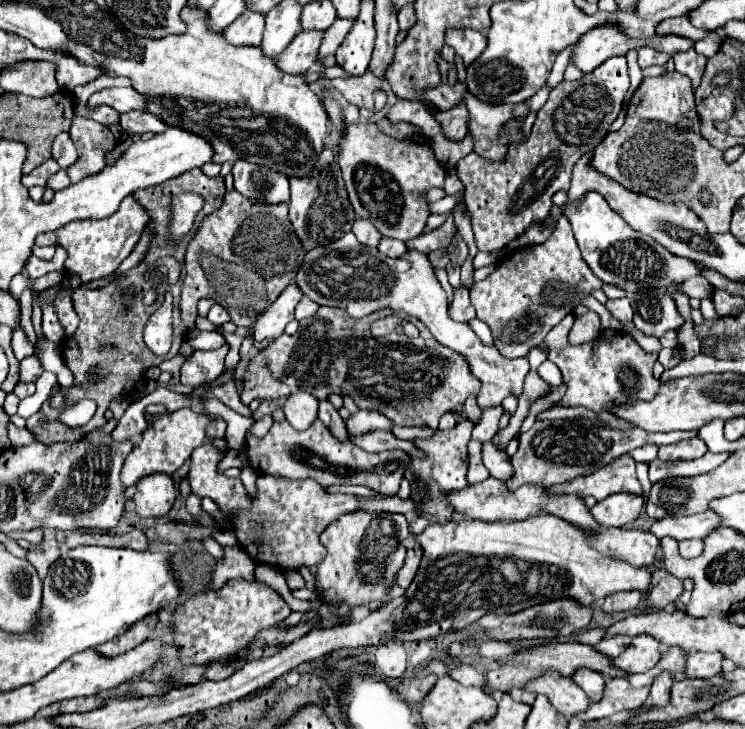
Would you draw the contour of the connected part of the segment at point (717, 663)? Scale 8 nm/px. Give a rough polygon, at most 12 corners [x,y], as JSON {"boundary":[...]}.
{"boundary":[[691,652],[687,678],[713,678],[721,672],[719,652]]}

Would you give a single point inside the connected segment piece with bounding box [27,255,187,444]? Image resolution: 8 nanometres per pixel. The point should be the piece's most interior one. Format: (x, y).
(106, 314)

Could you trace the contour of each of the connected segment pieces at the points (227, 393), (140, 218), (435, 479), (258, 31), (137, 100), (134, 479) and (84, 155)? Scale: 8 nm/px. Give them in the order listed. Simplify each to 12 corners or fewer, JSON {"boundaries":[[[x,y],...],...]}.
{"boundaries":[[[235,379],[200,395],[220,400],[237,413],[251,418],[249,406],[239,398]],[[126,196],[101,220],[51,232],[81,284],[111,276],[149,216]],[[473,422],[413,440],[411,494],[419,516],[451,518],[449,492],[467,482]],[[247,10],[223,32],[231,46],[259,46],[263,14]],[[133,88],[95,92],[87,104],[109,104],[117,112],[145,110]],[[191,408],[155,418],[133,446],[123,486],[173,474],[211,420]],[[75,116],[69,134],[79,152],[71,182],[101,172],[117,144],[109,128]]]}

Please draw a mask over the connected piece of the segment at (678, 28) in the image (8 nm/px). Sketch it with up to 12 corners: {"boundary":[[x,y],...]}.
{"boundary":[[687,16],[667,18],[657,34],[677,34],[699,40],[707,32],[693,28]]}

